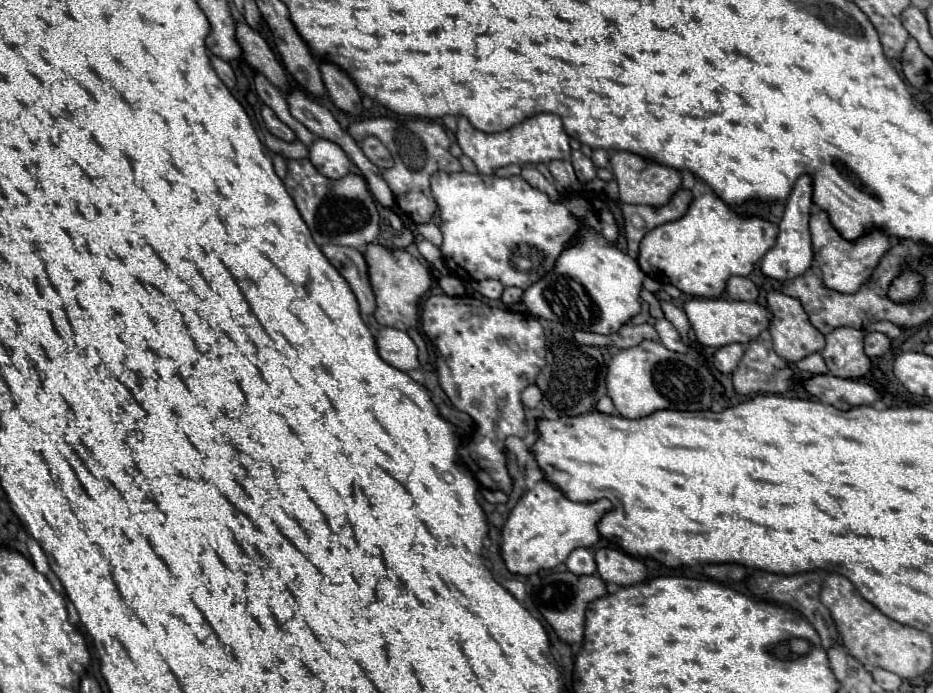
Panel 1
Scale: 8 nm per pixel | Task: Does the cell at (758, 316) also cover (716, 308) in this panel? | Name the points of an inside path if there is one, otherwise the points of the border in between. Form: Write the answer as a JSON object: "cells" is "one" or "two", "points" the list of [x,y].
{"cells":"one","points":[[739,308]]}

